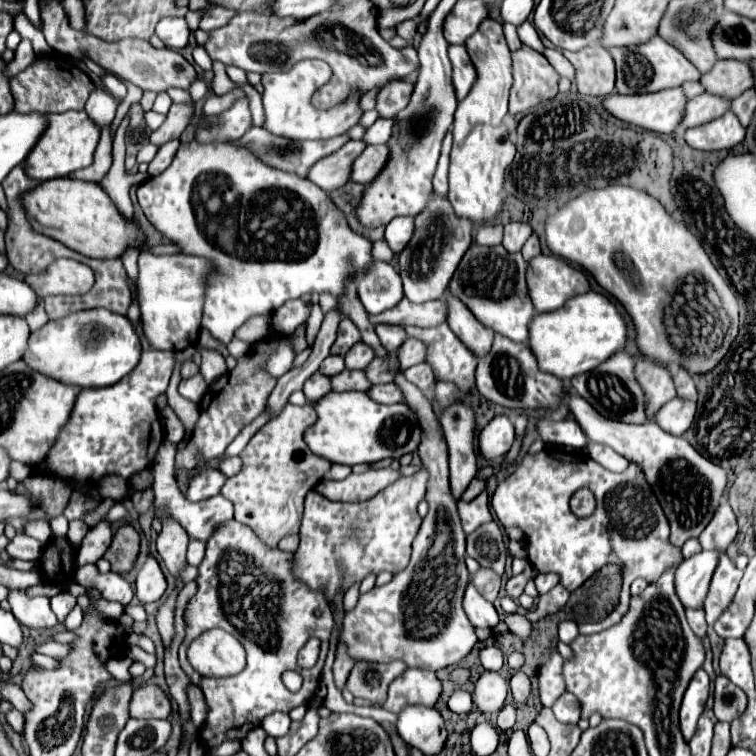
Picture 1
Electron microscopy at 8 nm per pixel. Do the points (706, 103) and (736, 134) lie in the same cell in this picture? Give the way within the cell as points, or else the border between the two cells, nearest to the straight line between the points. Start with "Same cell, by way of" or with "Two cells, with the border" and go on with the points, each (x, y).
Two cells, with the border (683, 131), (698, 125), (704, 125), (704, 123), (709, 123), (714, 119), (719, 119), (731, 110)

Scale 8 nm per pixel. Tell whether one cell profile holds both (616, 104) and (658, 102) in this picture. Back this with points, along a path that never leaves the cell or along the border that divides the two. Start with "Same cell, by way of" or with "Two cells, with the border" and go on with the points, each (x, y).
Same cell, by way of (637, 104)

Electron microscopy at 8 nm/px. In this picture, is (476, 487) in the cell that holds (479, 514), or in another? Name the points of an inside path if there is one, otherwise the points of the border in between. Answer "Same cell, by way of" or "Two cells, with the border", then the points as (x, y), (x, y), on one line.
Two cells, with the border (459, 501), (473, 501), (474, 499), (476, 499), (476, 497), (478, 497), (478, 495), (480, 495), (480, 493), (482, 493), (482, 491), (486, 490)

